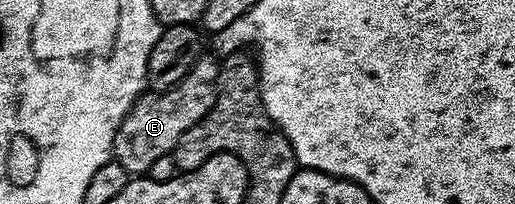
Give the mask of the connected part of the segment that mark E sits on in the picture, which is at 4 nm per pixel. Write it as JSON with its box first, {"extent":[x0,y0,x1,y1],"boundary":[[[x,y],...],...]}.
{"extent":[112,55,220,175],"boundary":[[[201,55],[186,79],[182,79],[182,83],[161,93],[148,91],[140,96],[132,104],[132,110],[124,116],[114,135],[112,157],[115,161],[129,175],[144,175],[156,160],[169,156],[181,135],[190,131],[190,127],[198,124],[211,111],[212,104],[216,101],[219,74],[220,61]]]}

